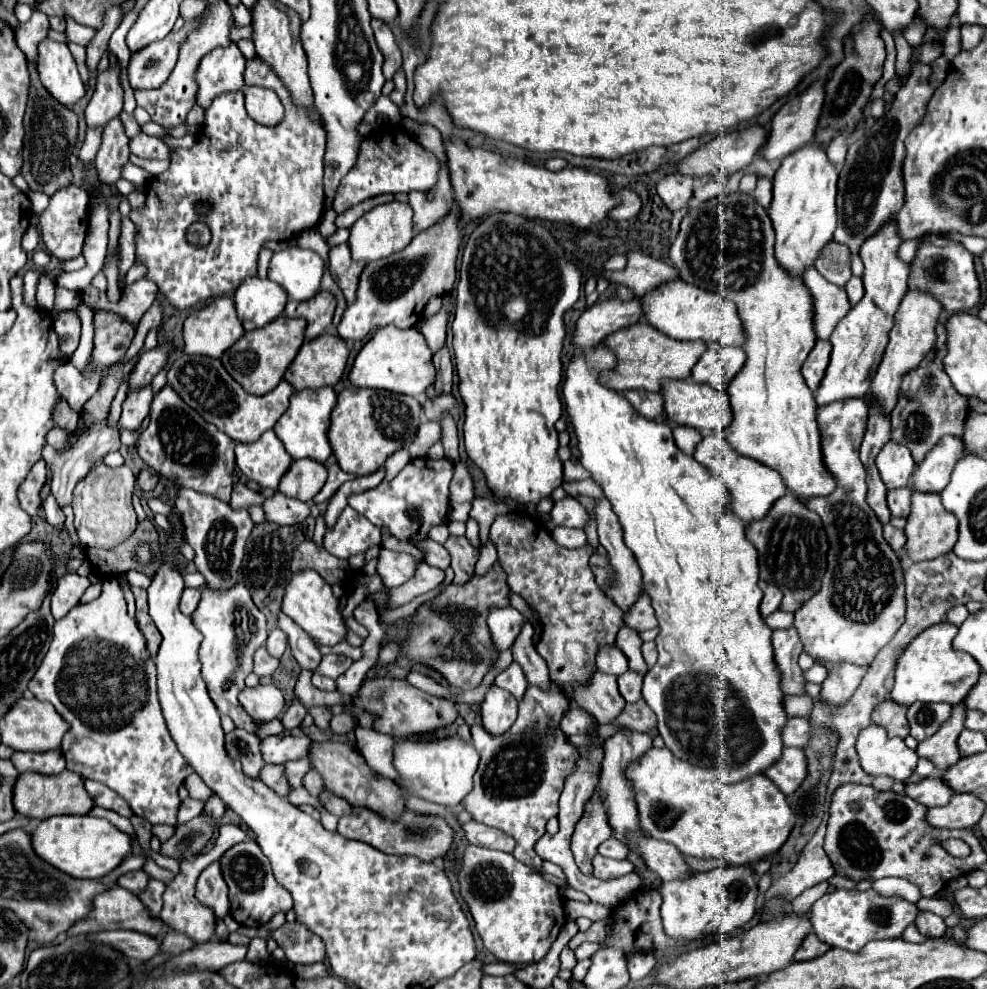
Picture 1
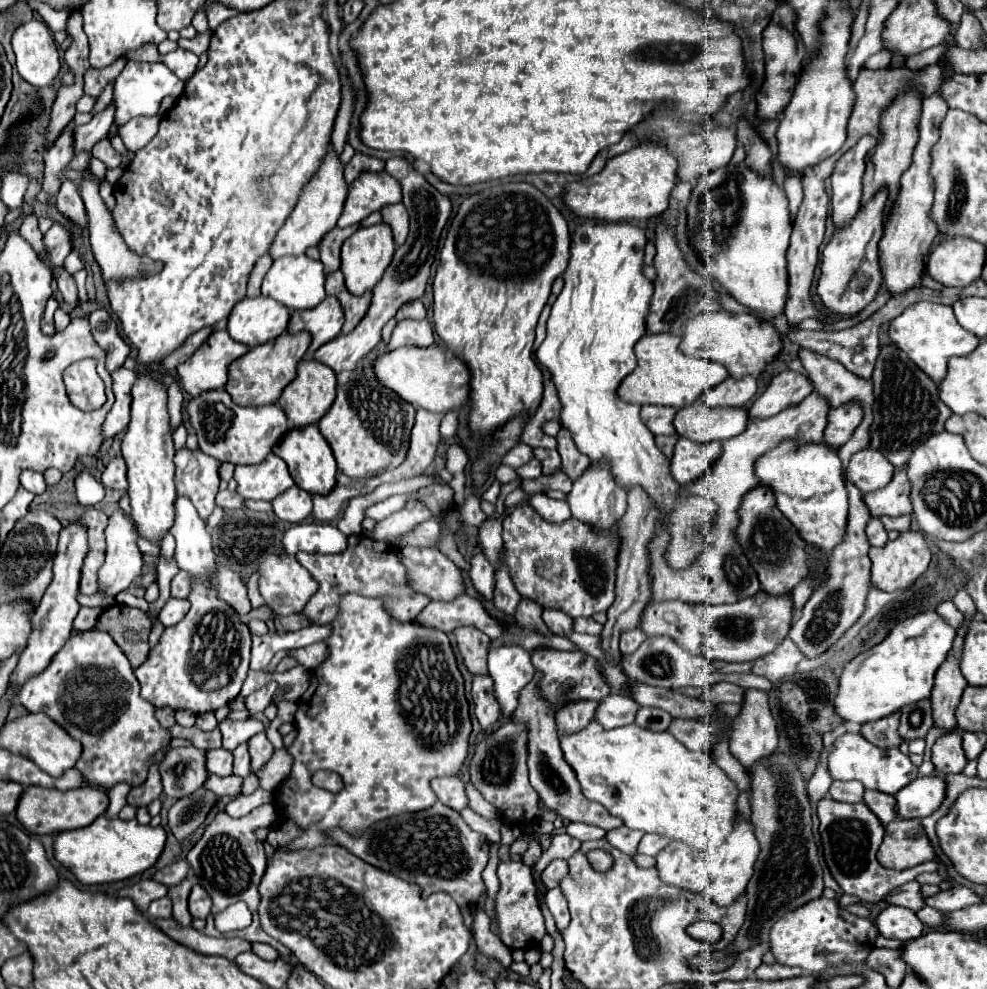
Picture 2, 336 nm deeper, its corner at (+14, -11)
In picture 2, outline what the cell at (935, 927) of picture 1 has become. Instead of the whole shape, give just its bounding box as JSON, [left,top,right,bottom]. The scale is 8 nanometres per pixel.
[874,906,924,942]

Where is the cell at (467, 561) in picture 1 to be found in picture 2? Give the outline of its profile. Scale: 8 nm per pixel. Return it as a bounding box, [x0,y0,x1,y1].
[454,628,492,674]

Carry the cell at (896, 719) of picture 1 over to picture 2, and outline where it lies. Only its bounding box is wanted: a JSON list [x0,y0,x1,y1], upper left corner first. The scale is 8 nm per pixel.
[862,712,904,748]

